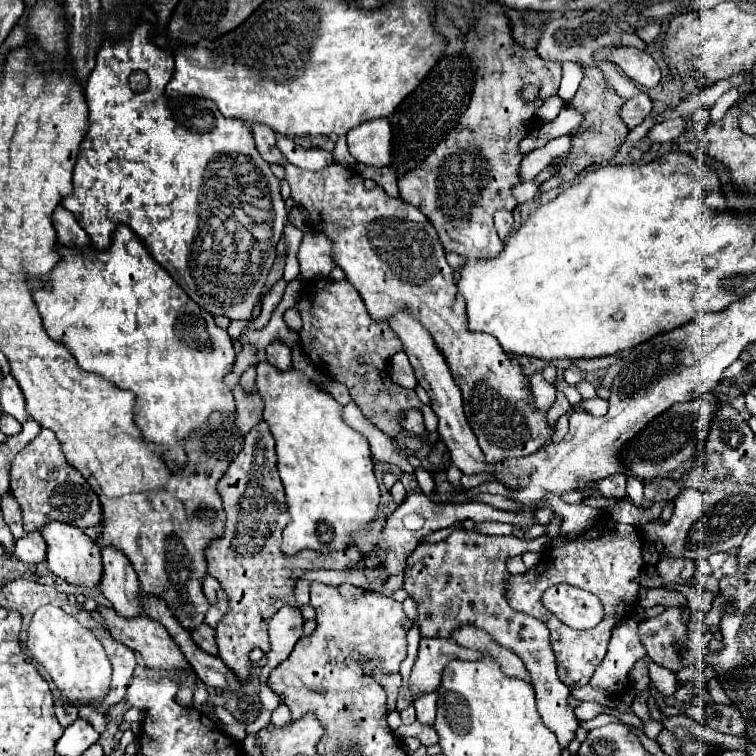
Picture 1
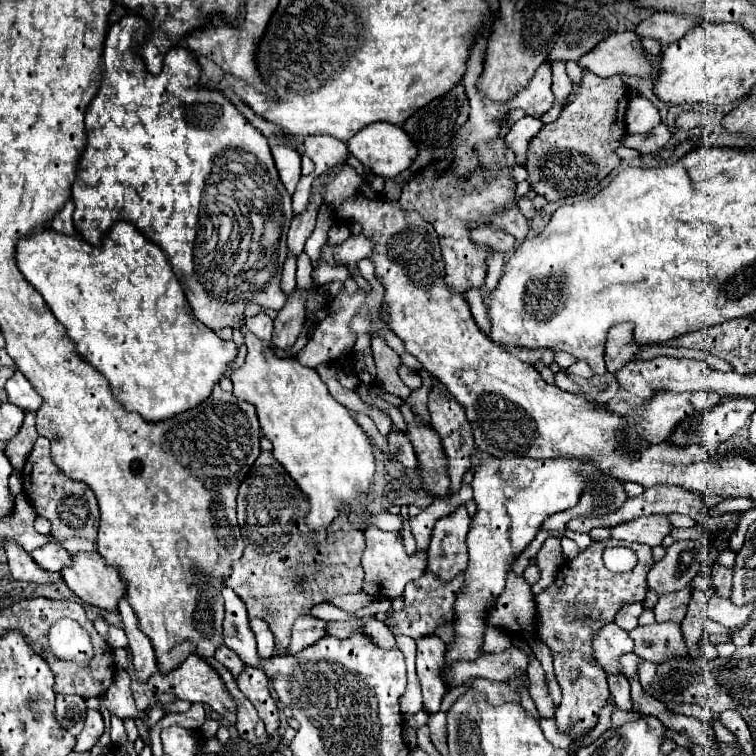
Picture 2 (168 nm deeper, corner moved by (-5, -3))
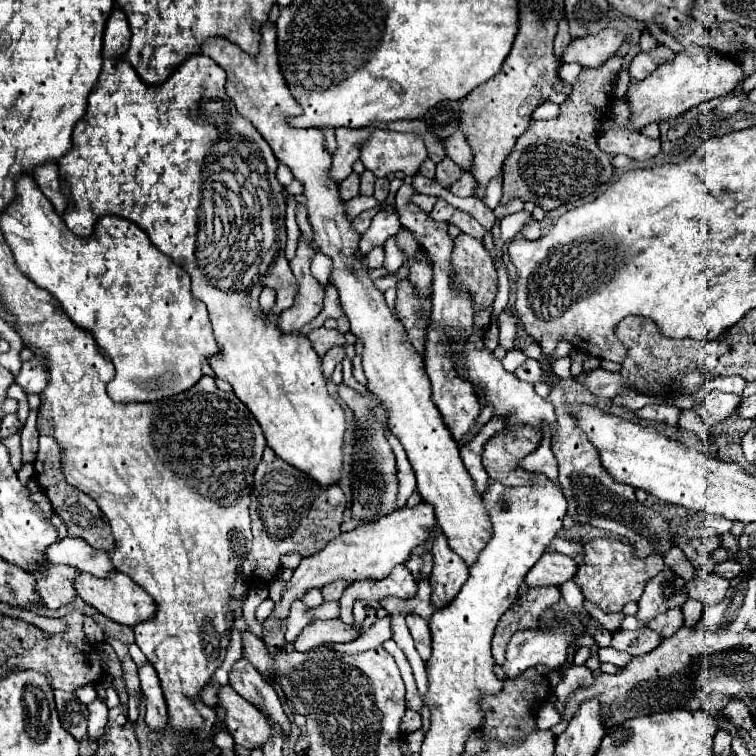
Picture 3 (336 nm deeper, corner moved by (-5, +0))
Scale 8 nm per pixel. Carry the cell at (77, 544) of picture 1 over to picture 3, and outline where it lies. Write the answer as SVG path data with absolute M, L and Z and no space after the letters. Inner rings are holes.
M113 572L109 580L101 580L91 574L79 574L75 580L75 588L77 588L77 594L89 606L93 606L97 612L111 618L117 624L133 628L135 624L141 624L143 620L151 620L151 616L155 616L155 602L151 600L151 596L147 596L147 592L143 592L143 588L139 588L139 584L135 584L123 572Z

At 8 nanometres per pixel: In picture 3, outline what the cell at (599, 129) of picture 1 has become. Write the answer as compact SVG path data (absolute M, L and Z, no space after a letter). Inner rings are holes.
M609 58L601 68L583 68L573 84L573 92L561 104L561 112L553 120L533 120L527 132L517 140L515 150L503 168L503 196L499 204L513 198L533 202L545 212L561 204L575 202L593 194L613 176L611 154L599 152L597 128L603 120L603 110L611 100L613 80L621 70L623 58Z

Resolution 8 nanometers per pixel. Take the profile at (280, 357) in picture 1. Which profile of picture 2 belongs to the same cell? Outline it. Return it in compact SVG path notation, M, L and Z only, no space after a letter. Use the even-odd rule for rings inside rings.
M289 295L285 307L279 311L273 329L273 345L287 351L297 341L305 323L305 303L293 295Z

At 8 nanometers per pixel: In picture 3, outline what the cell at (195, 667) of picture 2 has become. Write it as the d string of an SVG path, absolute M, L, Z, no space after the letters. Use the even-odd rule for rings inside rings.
M231 686L221 688L219 704L227 710L225 726L233 736L235 744L247 750L263 748L263 744L267 744L269 736L273 734L273 728L267 716L263 716L253 704L241 698Z

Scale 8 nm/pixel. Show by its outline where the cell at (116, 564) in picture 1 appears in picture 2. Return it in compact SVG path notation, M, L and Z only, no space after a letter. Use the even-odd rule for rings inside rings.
M127 597L119 599L119 615L123 619L123 629L127 633L129 639L129 649L133 655L133 665L137 671L137 677L141 681L145 681L151 673L155 673L157 669L157 659L155 659L155 651L153 645L149 641L149 637L139 629L139 621L137 615L133 611L133 607L129 605Z

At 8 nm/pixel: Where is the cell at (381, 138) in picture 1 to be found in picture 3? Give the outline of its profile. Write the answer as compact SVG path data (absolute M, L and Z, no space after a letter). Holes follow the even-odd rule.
M373 130L361 150L361 162L377 178L389 174L415 176L427 160L423 138L417 134L401 134L391 130Z

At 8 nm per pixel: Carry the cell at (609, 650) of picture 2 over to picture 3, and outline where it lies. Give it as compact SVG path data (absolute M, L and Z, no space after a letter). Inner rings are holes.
M567 580L567 582L561 586L561 594L565 596L563 600L565 600L567 606L573 610L573 614L579 616L579 612L583 610L583 594L581 594L581 588L579 588L573 580Z

